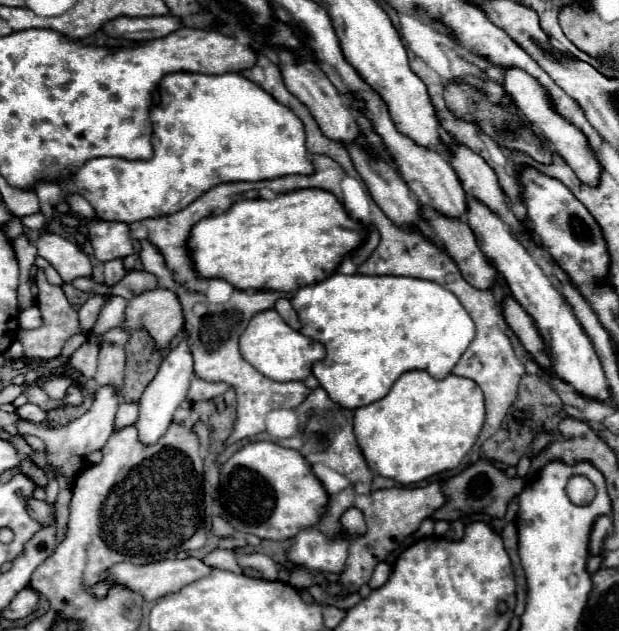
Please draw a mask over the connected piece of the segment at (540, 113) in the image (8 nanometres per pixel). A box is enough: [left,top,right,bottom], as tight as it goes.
[501,68,601,186]

